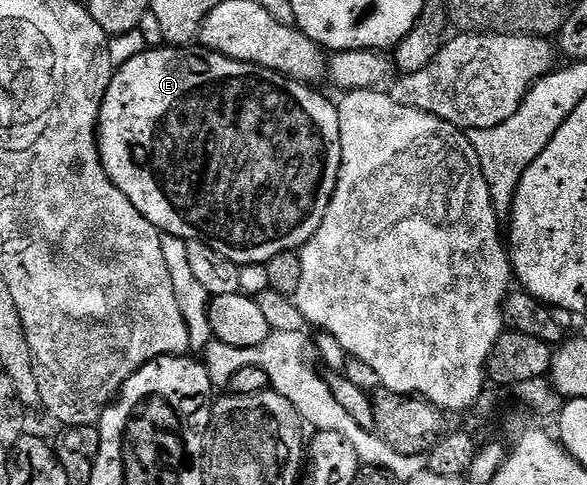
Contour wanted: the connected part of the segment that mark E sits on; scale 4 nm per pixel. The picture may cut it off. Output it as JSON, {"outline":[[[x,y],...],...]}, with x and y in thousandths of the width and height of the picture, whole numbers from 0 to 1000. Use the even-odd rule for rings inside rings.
{"outline":[[[254,97],[245,103],[242,113],[228,113],[228,122],[221,122],[221,130],[203,136],[193,148],[191,169],[177,198],[177,210],[170,223],[170,256],[167,260],[167,289],[170,293],[170,326],[177,338],[177,351],[184,357],[186,369],[201,386],[201,394],[208,394],[208,402],[215,402],[215,410],[221,410],[221,419],[228,419],[228,427],[235,427],[235,435],[262,470],[271,472],[274,482],[284,485],[288,491],[308,489],[308,499],[348,497],[365,518],[371,518],[371,526],[378,526],[385,534],[392,534],[405,548],[421,551],[421,546],[438,546],[448,551],[455,546],[460,534],[467,534],[467,526],[480,526],[492,518],[504,518],[516,509],[525,495],[538,482],[542,468],[549,468],[549,452],[555,443],[555,435],[562,427],[562,410],[572,392],[576,377],[576,361],[579,359],[579,338],[583,336],[583,295],[579,293],[579,229],[571,206],[557,208],[545,192],[537,192],[537,181],[526,179],[523,173],[509,167],[497,167],[491,159],[484,159],[477,151],[468,151],[458,142],[448,142],[438,134],[426,130],[412,130],[411,126],[395,126],[390,118],[382,118],[375,109],[359,105],[339,105],[332,109],[327,97]]]}

